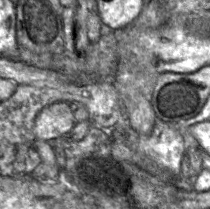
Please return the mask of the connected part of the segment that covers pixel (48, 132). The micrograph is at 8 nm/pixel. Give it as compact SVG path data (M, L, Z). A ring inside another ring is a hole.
M56 102L46 106L35 118L34 136L54 142L69 136L76 122L70 109L70 103Z

